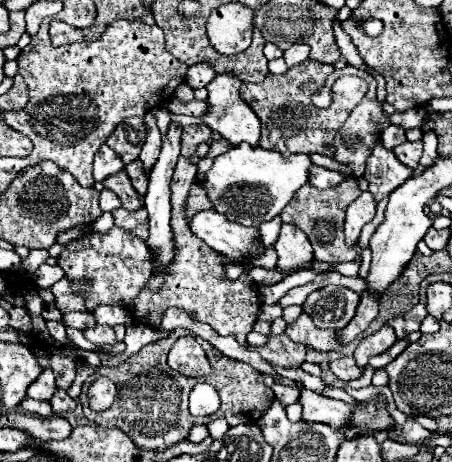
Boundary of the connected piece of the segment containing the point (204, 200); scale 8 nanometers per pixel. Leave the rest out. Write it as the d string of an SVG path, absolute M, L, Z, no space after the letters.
M200 182L192 184L190 196L188 196L188 200L186 200L186 216L190 218L190 216L194 216L194 214L200 212L200 210L210 210L210 208L212 208L212 204L210 204L208 194L206 194L206 190L202 188L202 184L200 184Z

